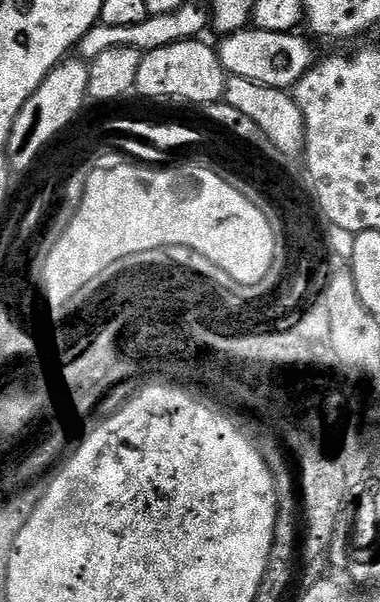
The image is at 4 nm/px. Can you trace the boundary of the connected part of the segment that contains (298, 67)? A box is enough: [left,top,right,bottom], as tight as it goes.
[219,27,318,91]

